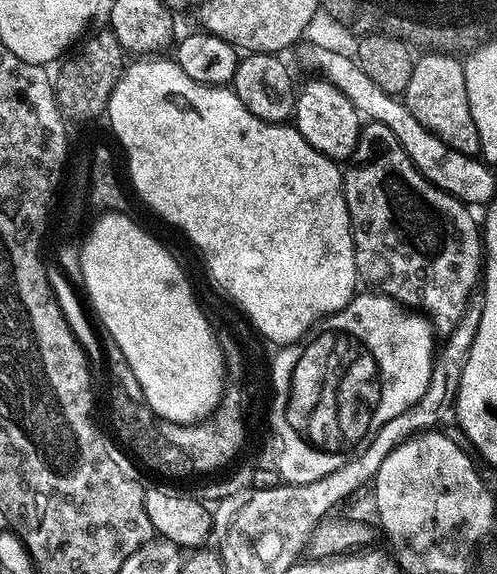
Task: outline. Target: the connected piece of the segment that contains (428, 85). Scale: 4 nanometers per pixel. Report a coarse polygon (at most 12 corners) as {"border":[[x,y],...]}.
{"border":[[429,57],[407,107],[449,148],[479,154],[458,67]]}

